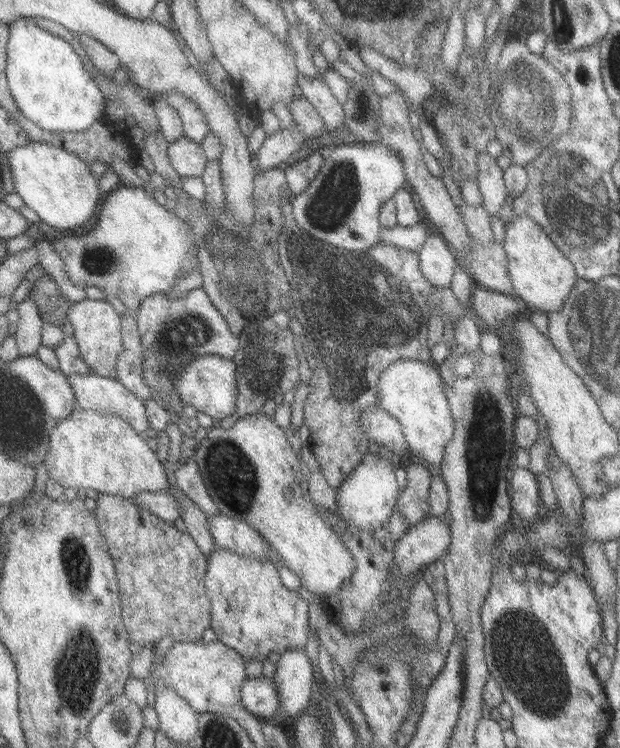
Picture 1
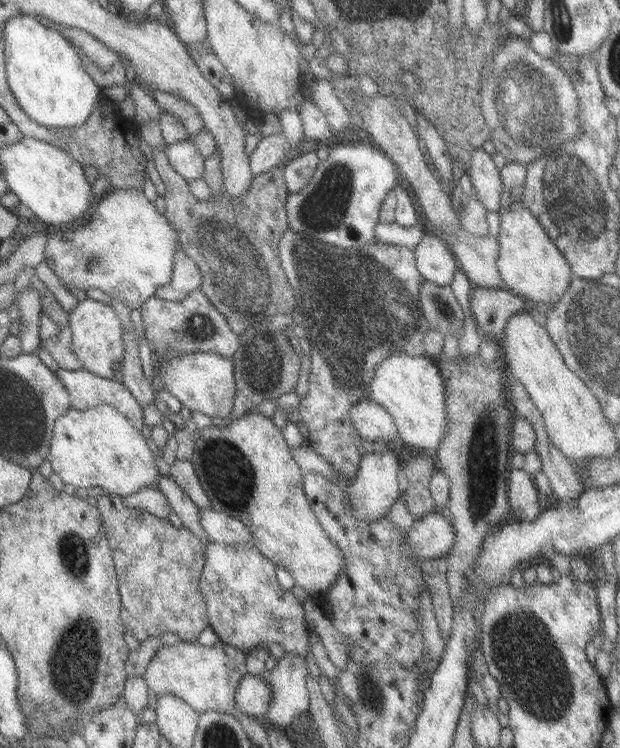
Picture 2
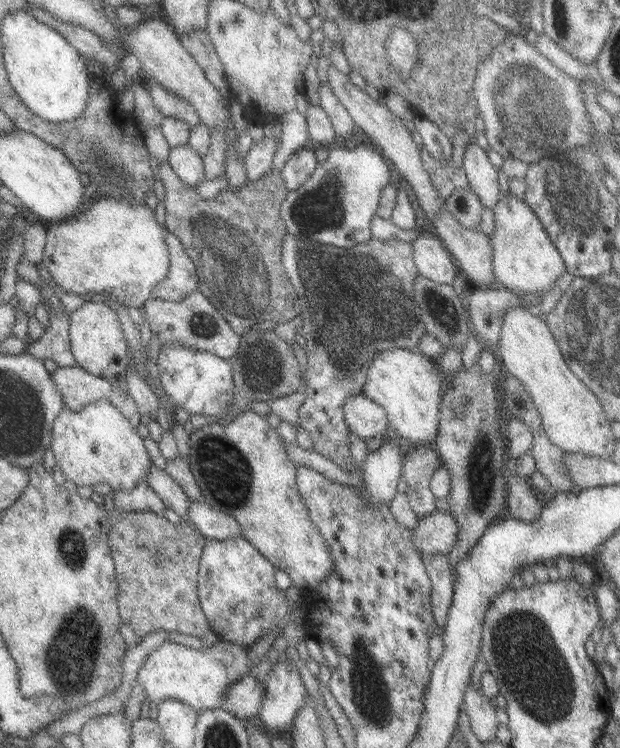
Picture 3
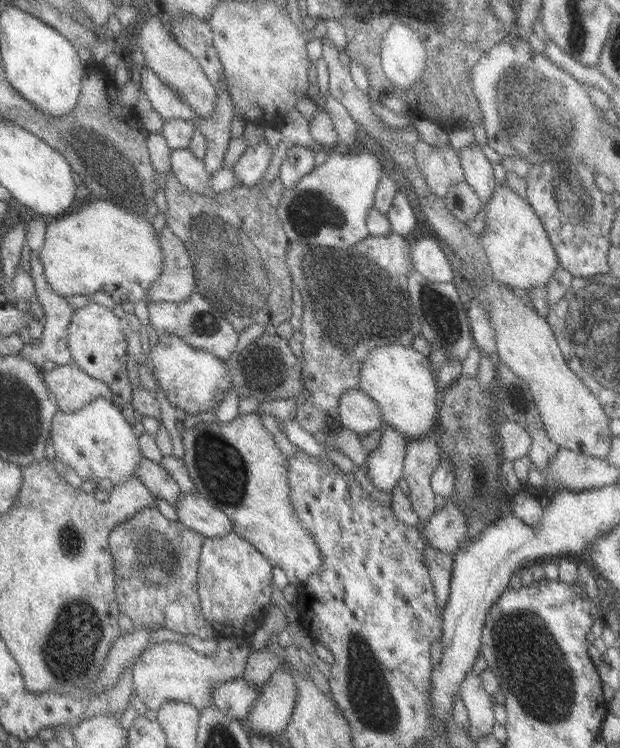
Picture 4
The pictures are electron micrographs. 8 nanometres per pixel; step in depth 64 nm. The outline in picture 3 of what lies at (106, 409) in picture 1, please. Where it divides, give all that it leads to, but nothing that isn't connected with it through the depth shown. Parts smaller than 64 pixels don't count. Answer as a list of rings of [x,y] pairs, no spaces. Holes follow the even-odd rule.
[[[57,368],[53,374],[49,374],[49,378],[57,386],[57,392],[67,412],[79,412],[87,404],[105,400],[135,428],[139,426],[141,414],[135,410],[133,400],[127,394],[121,396],[119,388],[105,382],[103,378],[85,374],[85,370],[81,368]]]

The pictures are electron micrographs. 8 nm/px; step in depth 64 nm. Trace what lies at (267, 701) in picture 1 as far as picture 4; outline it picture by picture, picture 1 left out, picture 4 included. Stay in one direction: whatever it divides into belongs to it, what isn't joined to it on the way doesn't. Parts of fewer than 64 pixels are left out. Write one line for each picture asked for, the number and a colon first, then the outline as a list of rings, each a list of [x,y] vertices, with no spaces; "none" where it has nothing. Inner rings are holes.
2: [[[247,674],[245,678],[241,678],[233,700],[235,700],[235,706],[239,712],[243,712],[255,720],[261,720],[269,710],[271,698],[273,698],[273,694],[271,694],[271,688],[265,682],[265,678]]]
3: [[[243,676],[229,688],[223,710],[239,720],[253,720],[261,710],[261,700],[265,698],[265,686],[253,676]]]
4: [[[229,680],[213,686],[213,708],[223,712],[227,718],[243,722],[255,700],[259,698],[261,690],[247,680]]]

